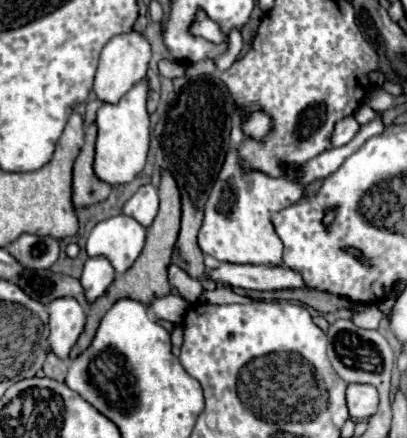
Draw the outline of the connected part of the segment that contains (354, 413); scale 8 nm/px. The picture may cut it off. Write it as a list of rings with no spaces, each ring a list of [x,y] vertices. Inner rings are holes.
[[[352,383],[348,385],[348,391],[346,391],[346,403],[348,403],[350,417],[354,421],[368,419],[378,409],[378,391],[372,385]]]

